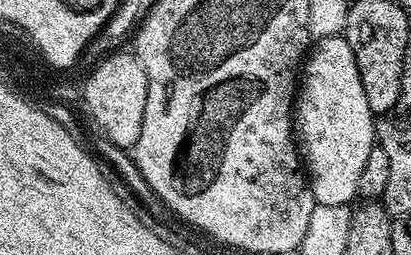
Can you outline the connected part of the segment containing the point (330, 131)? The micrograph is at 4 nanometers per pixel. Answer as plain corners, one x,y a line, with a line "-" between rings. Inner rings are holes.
336,34
330,38
318,38
312,43
308,51
305,67
299,74
299,85
297,87
297,96
293,108
293,124
295,127
295,141
299,147
299,153
303,159
303,169
307,175
307,181
313,201
316,204
339,204
340,206
349,206
352,198
358,197
359,175
363,172
363,164
367,164
367,156
371,156
375,145
375,115
371,108
367,108
367,95
363,93
363,80
359,76
359,68
355,64
355,54
351,52
351,44
341,34

